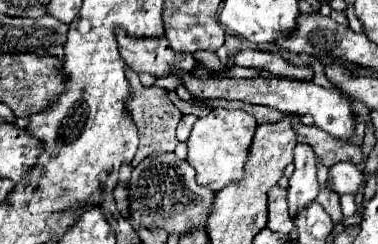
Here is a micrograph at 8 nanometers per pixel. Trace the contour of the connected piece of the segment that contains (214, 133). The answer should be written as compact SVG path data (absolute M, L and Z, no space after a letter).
M216 108L192 128L188 138L188 164L196 170L196 182L220 192L226 184L238 182L244 178L244 164L248 158L248 146L252 144L252 136L256 132L256 118L242 110L224 110Z

